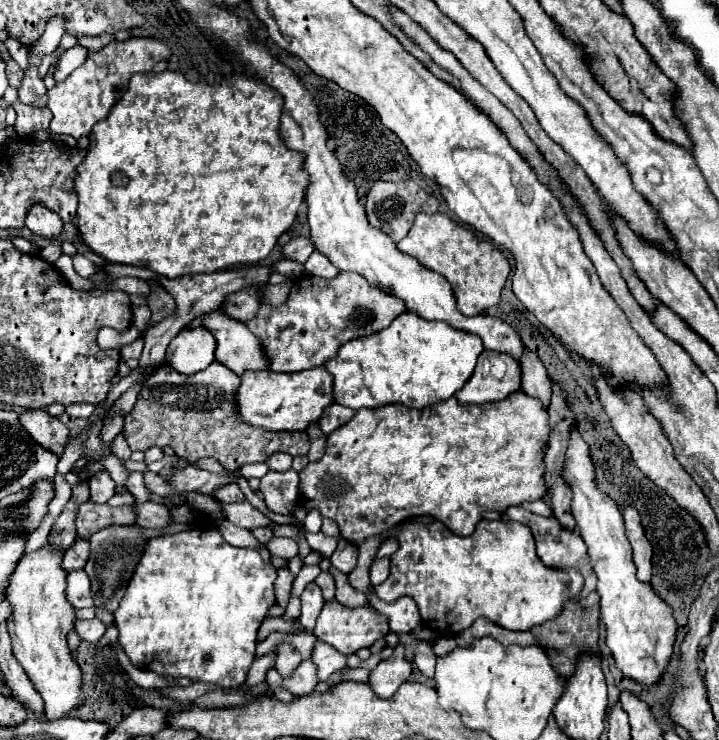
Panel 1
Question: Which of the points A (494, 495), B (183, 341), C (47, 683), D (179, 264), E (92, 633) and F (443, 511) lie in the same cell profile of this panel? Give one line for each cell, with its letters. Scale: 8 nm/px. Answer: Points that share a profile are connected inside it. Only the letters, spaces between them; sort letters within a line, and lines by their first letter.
A F
B
C
D
E

